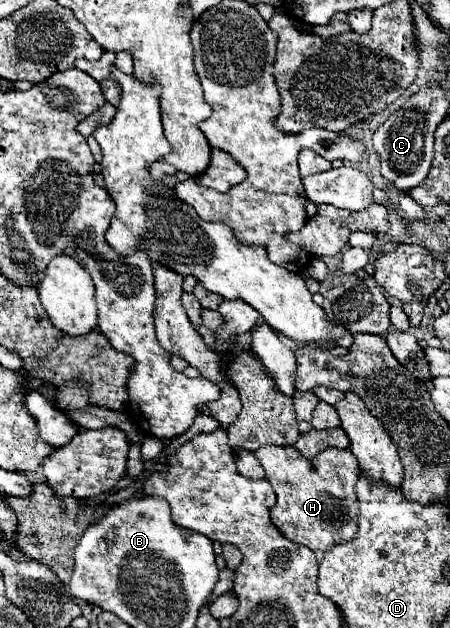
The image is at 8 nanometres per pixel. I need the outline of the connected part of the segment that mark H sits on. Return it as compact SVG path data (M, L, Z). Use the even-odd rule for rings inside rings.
M264 445L256 451L266 479L274 487L278 501L270 509L272 523L280 533L312 551L326 553L330 547L348 543L358 533L358 497L356 481L360 467L348 449L328 447L314 459L306 459L292 445Z

